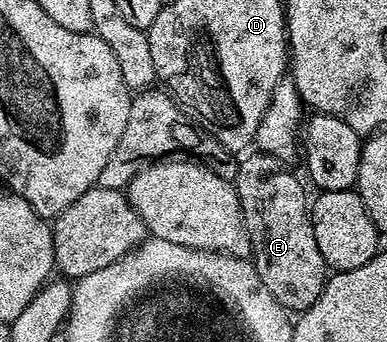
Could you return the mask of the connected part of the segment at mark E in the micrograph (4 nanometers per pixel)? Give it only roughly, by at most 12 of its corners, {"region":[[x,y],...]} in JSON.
{"region":[[260,151],[235,184],[251,260],[282,307],[319,299],[310,198]]}

